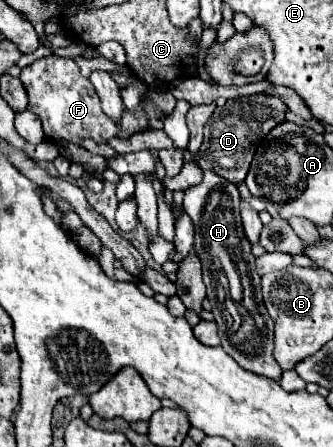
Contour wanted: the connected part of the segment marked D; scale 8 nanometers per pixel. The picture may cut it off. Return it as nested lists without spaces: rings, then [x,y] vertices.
[[[248,95],[228,99],[226,105],[216,107],[216,111],[204,127],[204,141],[198,153],[198,167],[202,171],[214,171],[230,183],[242,183],[260,141],[270,133],[270,129],[286,121],[286,113],[288,107],[282,103],[282,99],[272,95]]]

